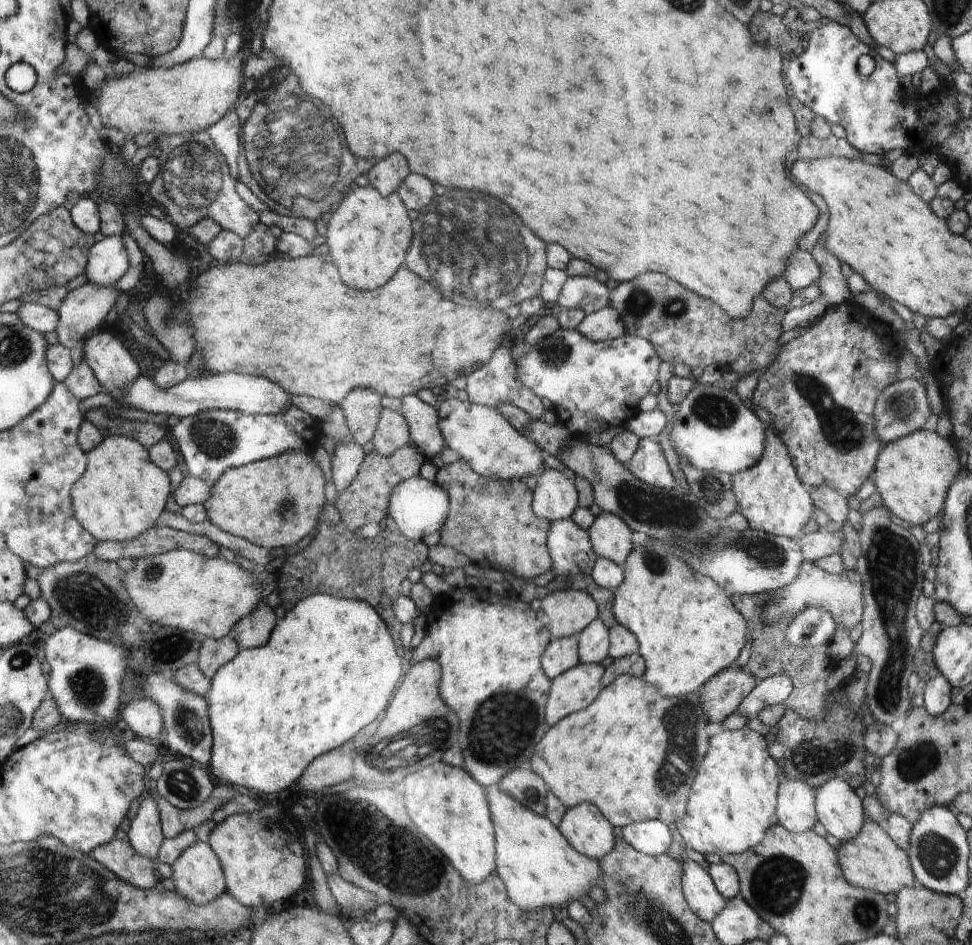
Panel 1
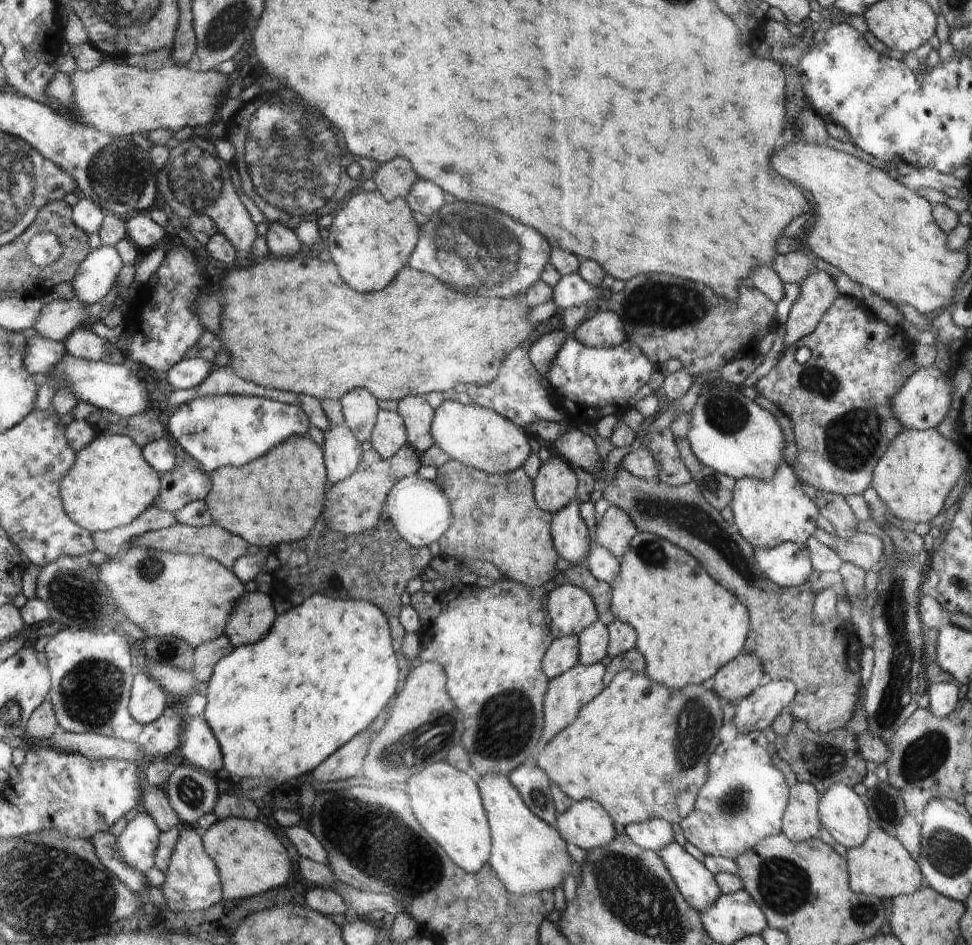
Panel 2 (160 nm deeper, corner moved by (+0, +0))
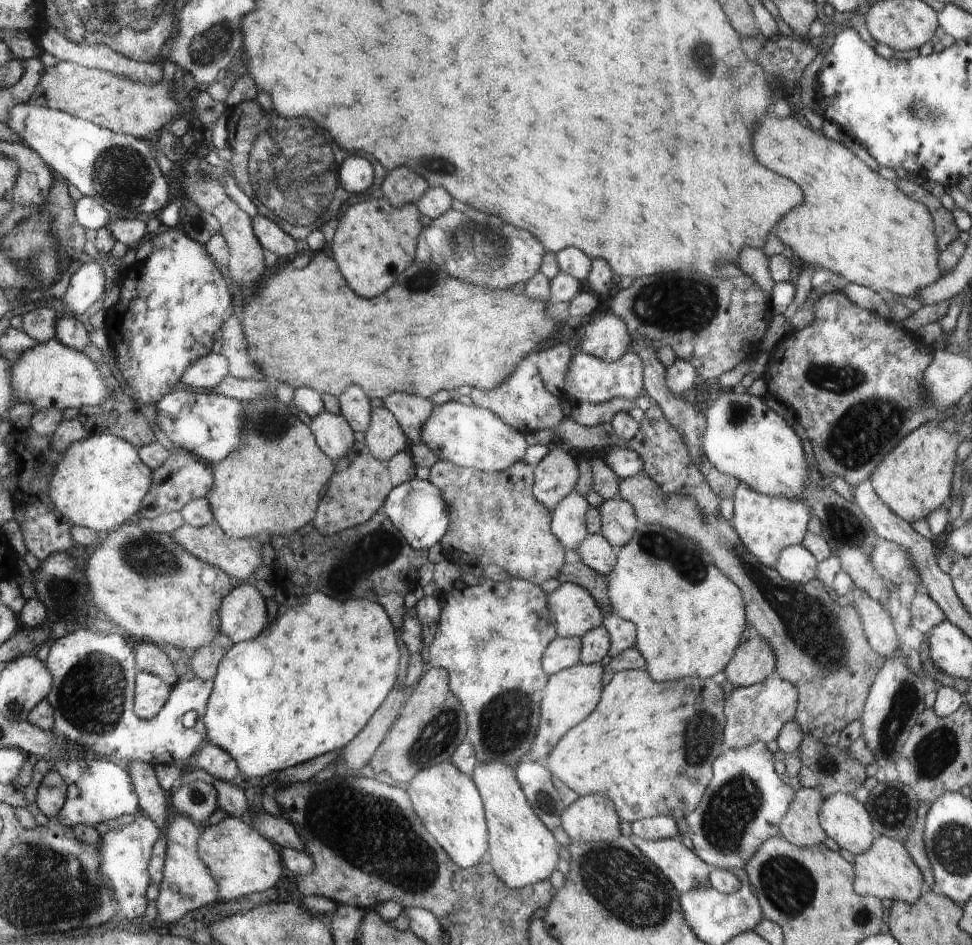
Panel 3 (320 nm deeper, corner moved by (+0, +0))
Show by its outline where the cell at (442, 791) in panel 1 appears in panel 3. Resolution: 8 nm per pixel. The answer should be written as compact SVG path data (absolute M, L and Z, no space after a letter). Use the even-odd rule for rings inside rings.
M449 760L422 769L412 778L412 786L408 786L408 794L412 794L412 802L416 802L414 809L423 819L424 826L436 838L436 842L444 846L446 854L452 854L453 861L459 867L466 869L485 861L486 852L490 848L490 840L487 838L487 820L484 820L486 808L482 808L483 800L480 800L480 794L472 779L466 776L466 773L462 774Z

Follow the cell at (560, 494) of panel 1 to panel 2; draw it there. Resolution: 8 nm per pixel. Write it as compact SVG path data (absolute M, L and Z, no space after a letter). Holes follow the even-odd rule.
M558 455L543 462L534 478L534 496L538 508L554 516L570 505L577 493L576 475L575 470Z

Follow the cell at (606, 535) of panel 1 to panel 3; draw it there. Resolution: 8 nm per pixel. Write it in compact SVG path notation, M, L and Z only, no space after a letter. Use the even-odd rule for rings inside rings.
M622 498L606 499L599 508L601 533L618 550L630 542L636 528L636 510Z

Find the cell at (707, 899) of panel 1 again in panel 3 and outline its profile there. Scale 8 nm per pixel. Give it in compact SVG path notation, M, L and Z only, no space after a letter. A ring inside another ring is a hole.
M634 834L630 836L630 839L665 875L667 875L667 879L672 883L672 886L675 887L677 892L685 893L696 887L710 885L710 872L712 868L708 866L699 855L690 851L681 839L653 841L637 837Z

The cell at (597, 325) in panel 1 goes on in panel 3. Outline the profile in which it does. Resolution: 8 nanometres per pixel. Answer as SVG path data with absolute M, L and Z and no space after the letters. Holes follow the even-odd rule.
M594 313L594 318L585 323L582 353L605 361L619 361L630 351L631 336L627 326L614 313Z

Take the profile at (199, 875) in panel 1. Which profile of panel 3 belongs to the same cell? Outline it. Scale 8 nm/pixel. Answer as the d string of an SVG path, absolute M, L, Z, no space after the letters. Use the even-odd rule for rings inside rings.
M184 815L176 816L174 822L169 822L164 835L167 836L166 858L163 866L163 879L159 884L159 896L156 901L156 910L158 920L164 922L164 924L172 924L172 922L178 922L184 914L192 912L192 910L198 910L206 904L212 904L218 896L218 883L211 875L211 871L204 864L203 859L199 857L198 842L200 836L202 836L202 827L193 822L193 820Z

